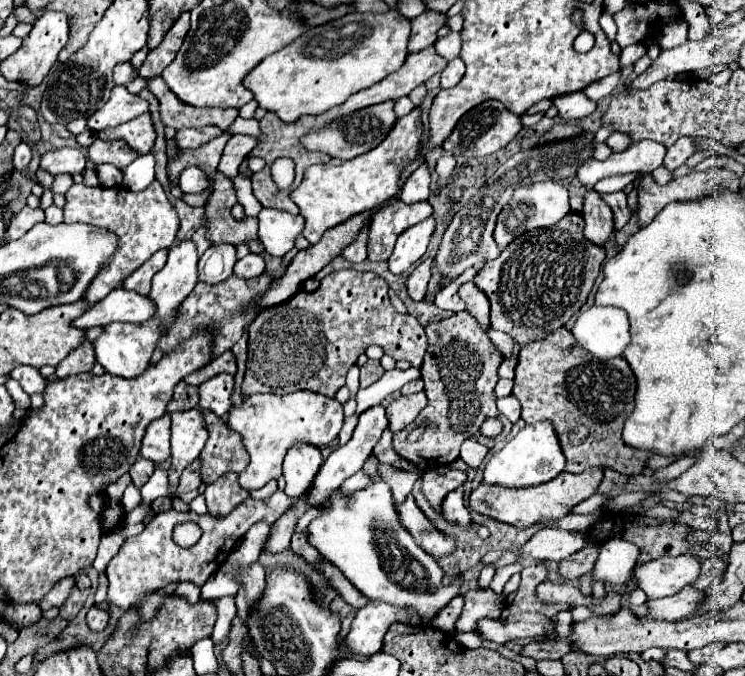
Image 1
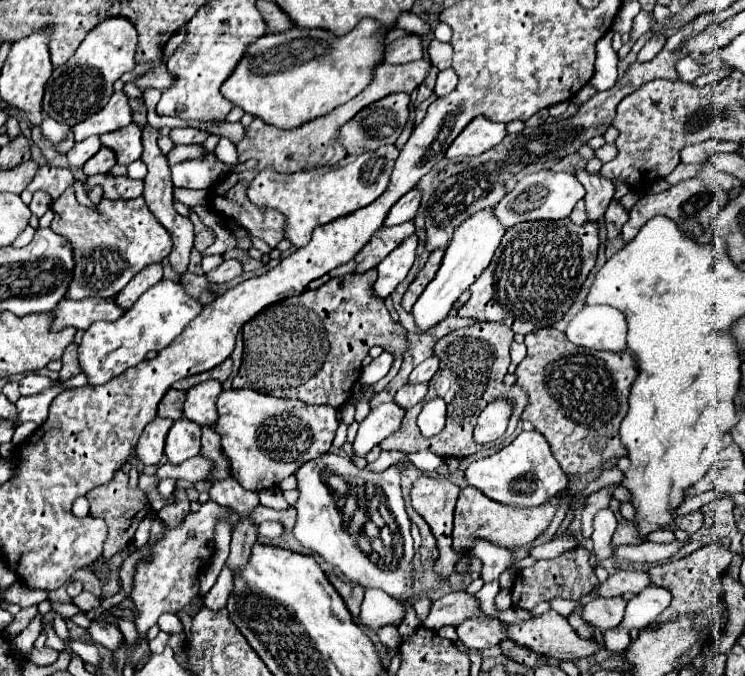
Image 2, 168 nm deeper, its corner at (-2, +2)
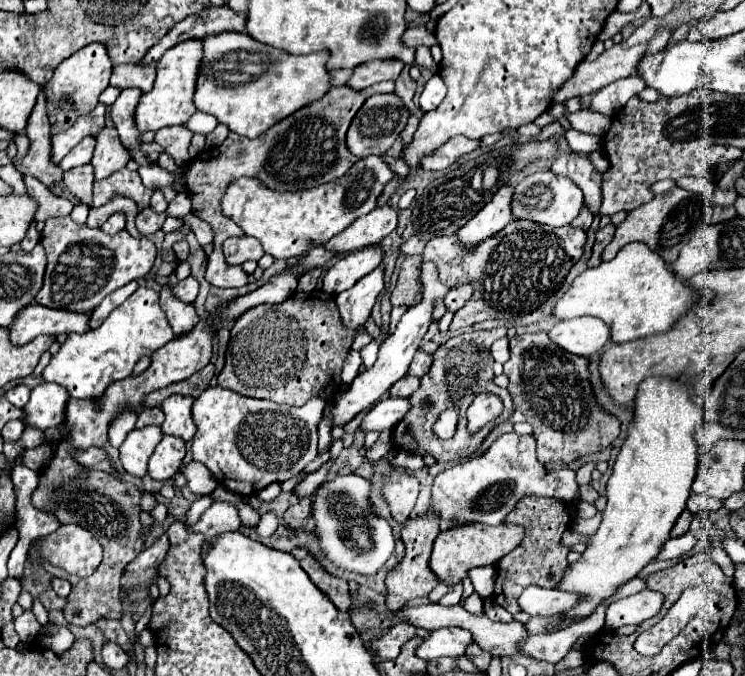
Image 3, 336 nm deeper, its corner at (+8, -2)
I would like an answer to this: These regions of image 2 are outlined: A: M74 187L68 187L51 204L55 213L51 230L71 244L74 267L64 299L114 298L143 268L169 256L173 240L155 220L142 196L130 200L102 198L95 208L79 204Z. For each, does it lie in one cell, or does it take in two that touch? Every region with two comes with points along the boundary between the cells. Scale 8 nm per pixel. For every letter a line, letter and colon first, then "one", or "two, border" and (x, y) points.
A: one

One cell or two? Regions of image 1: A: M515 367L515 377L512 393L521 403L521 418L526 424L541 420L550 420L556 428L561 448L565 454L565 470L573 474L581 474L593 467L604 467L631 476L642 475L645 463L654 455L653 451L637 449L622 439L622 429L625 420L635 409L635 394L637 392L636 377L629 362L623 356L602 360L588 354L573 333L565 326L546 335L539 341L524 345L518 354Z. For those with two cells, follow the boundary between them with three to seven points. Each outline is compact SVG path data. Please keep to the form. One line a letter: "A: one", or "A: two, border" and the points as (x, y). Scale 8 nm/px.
A: one

